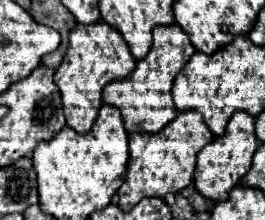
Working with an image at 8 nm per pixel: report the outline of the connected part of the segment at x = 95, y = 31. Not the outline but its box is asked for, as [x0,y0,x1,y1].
[54,21,136,133]

